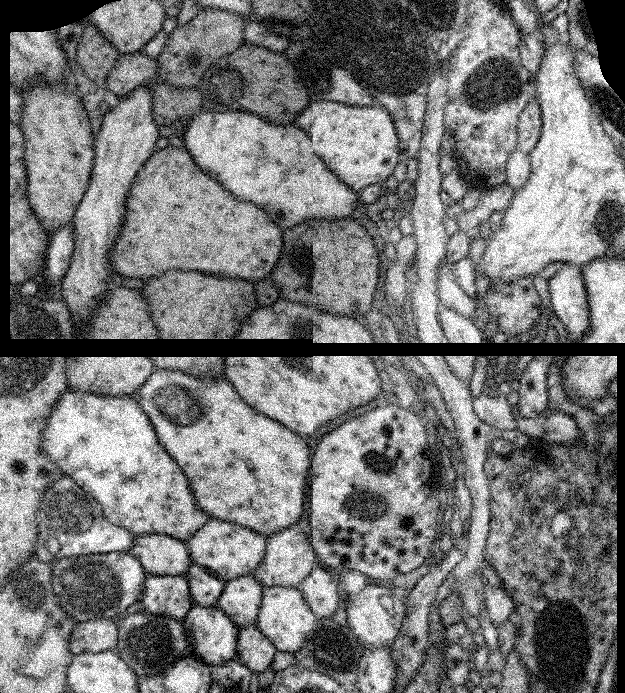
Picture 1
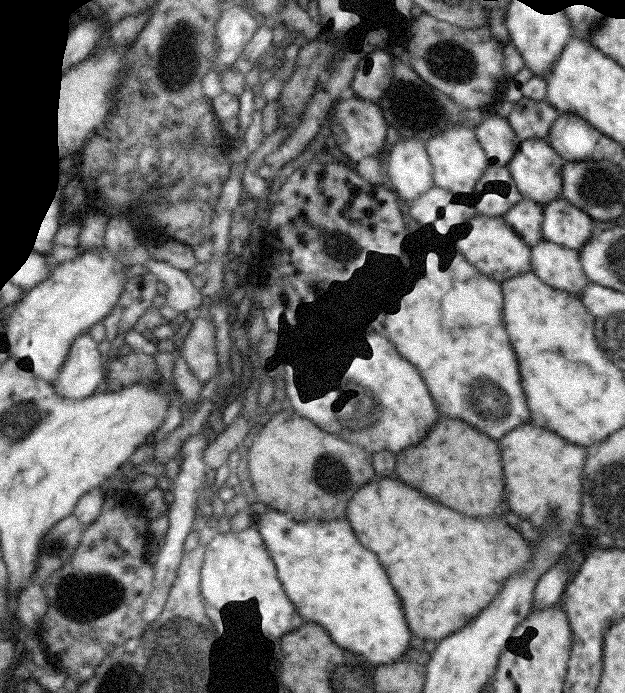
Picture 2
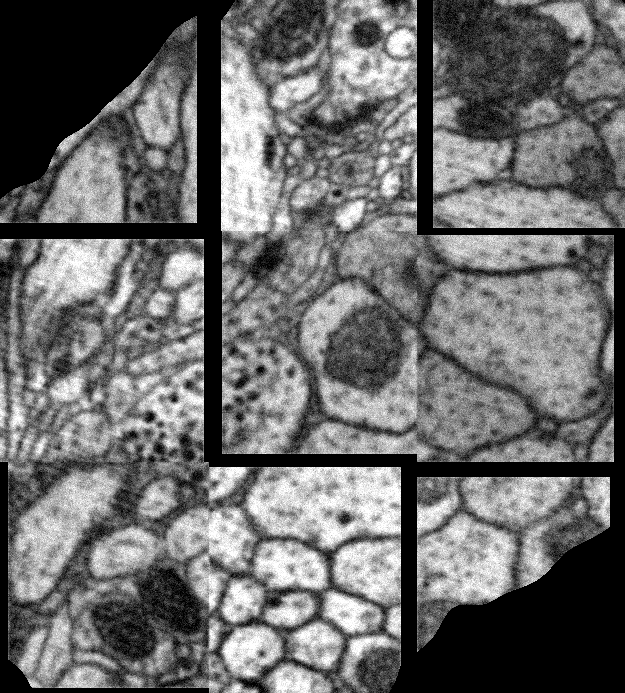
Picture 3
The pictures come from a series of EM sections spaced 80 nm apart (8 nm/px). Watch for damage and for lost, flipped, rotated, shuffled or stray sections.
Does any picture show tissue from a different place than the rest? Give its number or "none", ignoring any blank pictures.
none

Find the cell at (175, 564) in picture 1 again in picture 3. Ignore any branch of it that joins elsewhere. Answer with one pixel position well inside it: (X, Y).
(356, 617)

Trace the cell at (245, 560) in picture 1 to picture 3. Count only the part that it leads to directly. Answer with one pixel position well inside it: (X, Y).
(288, 565)

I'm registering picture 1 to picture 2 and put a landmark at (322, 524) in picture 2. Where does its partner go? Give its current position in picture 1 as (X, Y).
(300, 213)

